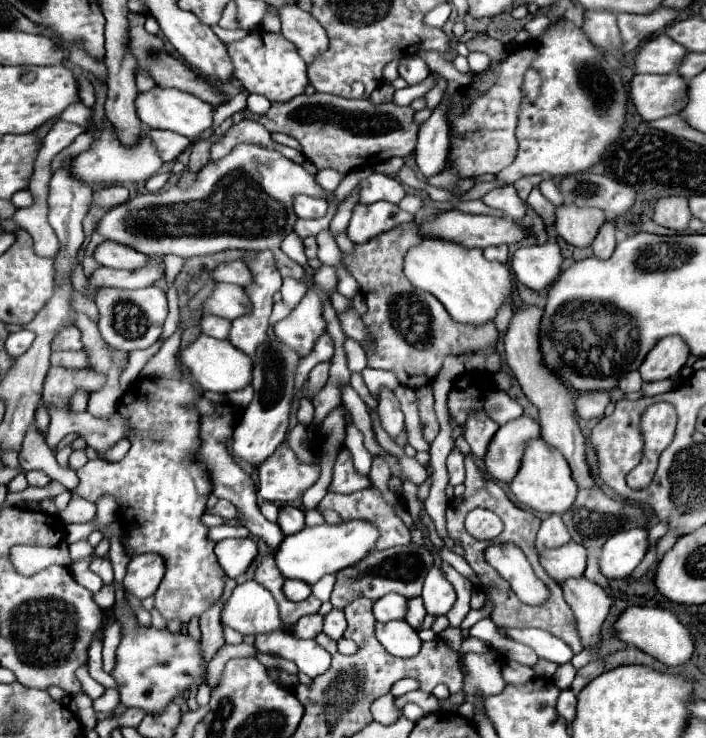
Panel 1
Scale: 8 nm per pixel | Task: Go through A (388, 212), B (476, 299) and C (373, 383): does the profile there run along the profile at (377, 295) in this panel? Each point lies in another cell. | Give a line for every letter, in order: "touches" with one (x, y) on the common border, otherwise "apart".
A: touches (383, 231)
B: touches (433, 295)
C: touches (388, 371)

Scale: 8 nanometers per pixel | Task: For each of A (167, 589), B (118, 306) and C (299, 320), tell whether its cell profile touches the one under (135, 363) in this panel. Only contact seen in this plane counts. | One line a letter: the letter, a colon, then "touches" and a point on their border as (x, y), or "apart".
A: touches (131, 383)
B: touches (145, 348)
C: apart

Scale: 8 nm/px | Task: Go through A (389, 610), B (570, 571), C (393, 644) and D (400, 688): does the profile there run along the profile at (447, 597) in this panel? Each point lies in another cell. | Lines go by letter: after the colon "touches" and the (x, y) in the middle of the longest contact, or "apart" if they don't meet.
A: apart
B: apart
C: apart
D: apart

